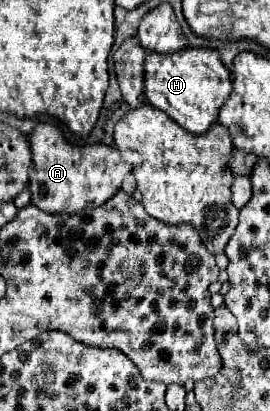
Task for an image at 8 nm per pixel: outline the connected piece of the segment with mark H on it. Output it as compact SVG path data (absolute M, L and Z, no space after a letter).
M186 48L178 54L150 54L144 58L144 98L164 110L192 134L204 134L218 120L218 110L230 96L230 70L212 48Z

